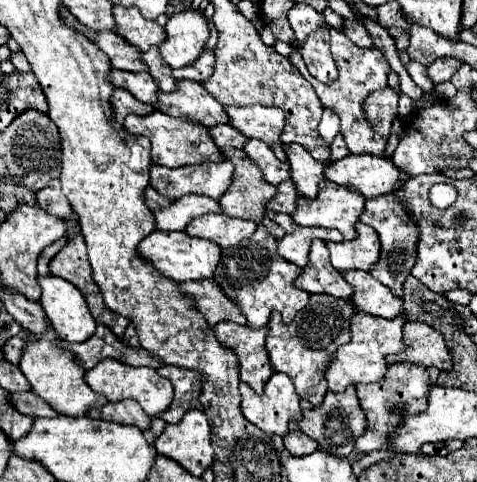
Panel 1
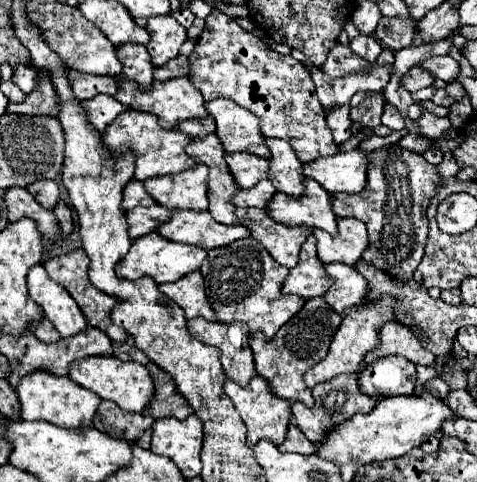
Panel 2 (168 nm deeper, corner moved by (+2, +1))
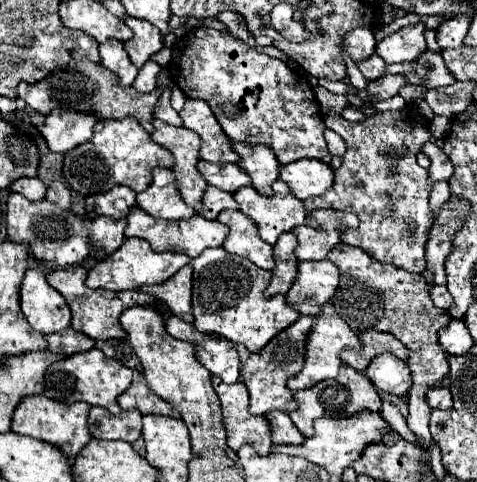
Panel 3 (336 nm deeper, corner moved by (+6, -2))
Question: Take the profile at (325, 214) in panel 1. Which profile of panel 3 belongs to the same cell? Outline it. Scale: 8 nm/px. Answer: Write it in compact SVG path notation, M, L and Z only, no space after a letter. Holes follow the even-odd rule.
M276 180L276 182L272 184L272 188L274 188L274 194L268 196L268 198L256 194L256 190L252 190L252 186L238 188L238 190L234 192L234 200L238 202L240 212L248 214L248 218L256 224L258 234L260 234L260 238L262 238L264 242L268 242L268 244L276 242L276 238L278 238L280 234L290 232L290 230L292 230L294 226L298 226L298 224L318 226L318 222L312 220L310 214L308 214L308 210L304 208L304 202L298 200L298 198L292 198L292 194L288 194L288 186L284 186L284 182Z

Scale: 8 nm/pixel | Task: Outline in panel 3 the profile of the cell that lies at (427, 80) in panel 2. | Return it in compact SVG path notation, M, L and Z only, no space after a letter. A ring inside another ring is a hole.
M386 74L384 78L378 78L374 82L368 82L366 86L366 92L370 96L368 102L380 102L380 100L388 100L392 98L394 94L398 94L398 90L404 86L404 78L400 76L392 76L392 74Z

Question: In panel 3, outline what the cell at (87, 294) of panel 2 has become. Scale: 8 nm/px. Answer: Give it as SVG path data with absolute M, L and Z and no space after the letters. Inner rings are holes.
M72 266L68 270L54 270L52 274L48 274L48 284L52 288L56 288L64 300L68 302L70 310L72 310L72 328L78 332L84 332L86 336L94 338L94 340L110 340L110 338L126 338L124 328L120 326L118 318L124 310L132 308L132 306L156 306L162 312L162 318L168 320L168 316L172 316L172 312L168 310L166 304L162 304L158 298L152 298L148 294L142 294L138 290L128 290L124 294L112 294L108 290L88 290L84 286L84 278L86 278L86 268L82 266Z

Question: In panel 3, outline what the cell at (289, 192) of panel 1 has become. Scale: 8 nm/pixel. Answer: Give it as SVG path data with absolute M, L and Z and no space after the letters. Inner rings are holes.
M212 186L206 188L206 192L202 196L202 204L204 204L204 210L198 212L198 214L204 216L204 218L208 218L208 220L214 220L220 210L226 210L226 208L238 210L236 200L232 198L230 192L222 192L222 190L216 190Z

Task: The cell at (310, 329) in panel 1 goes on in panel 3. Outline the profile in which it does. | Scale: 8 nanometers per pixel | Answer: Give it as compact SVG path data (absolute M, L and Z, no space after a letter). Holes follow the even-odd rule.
M300 316L290 328L274 336L256 354L248 352L244 346L236 346L240 356L240 376L250 392L250 406L248 406L250 414L266 414L270 410L282 410L288 414L296 410L296 400L292 398L292 392L286 388L286 382L294 374L298 374L304 366L304 342L310 326L312 326L312 316Z

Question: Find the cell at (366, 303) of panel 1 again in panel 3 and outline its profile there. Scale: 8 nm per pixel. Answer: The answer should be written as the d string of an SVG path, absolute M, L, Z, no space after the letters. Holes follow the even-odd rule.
M300 260L298 276L290 290L284 294L286 302L298 310L298 314L316 316L320 306L330 302L340 280L340 272L328 260Z

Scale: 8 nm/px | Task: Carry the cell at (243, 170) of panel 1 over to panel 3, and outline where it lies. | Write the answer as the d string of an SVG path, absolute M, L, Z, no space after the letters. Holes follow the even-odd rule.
M156 118L152 126L154 126L152 140L160 144L162 148L170 150L174 156L172 172L174 172L176 188L180 190L182 200L194 210L200 210L200 198L208 186L204 178L200 178L200 172L196 170L196 162L200 154L200 140L196 138L196 134L192 134L192 130L176 128Z

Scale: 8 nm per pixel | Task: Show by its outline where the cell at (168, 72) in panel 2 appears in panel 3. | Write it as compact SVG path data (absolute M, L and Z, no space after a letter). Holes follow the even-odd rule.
M148 60L138 70L138 76L136 76L132 88L136 88L138 92L152 92L152 90L156 90L156 74L160 74L160 70L166 70L166 68L160 68L160 64Z

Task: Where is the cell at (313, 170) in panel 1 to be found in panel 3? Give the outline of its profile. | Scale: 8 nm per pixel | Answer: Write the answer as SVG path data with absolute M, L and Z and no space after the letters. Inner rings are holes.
M236 142L232 150L240 156L236 166L240 166L250 176L252 188L258 194L270 196L272 194L270 184L278 178L278 168L280 168L280 162L272 154L272 150L262 144L248 146L244 142Z

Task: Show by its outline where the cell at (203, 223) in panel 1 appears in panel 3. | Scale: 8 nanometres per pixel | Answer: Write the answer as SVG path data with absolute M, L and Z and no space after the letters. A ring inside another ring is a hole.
M132 206L128 218L126 218L126 228L124 228L124 236L136 236L142 238L150 244L150 248L154 252L182 252L190 258L196 258L198 254L202 254L206 248L216 248L222 246L224 238L226 238L228 230L222 222L214 222L214 220L206 220L200 218L198 214L188 218L188 220L180 220L180 222L154 222L154 218L148 218L148 214L144 214L144 210L140 210L138 206Z

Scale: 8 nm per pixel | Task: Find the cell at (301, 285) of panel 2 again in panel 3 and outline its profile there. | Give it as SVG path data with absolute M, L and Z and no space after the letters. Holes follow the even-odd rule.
M292 232L280 234L278 242L272 248L274 248L276 266L272 270L268 288L264 290L266 298L272 298L274 294L286 294L288 286L292 286L292 282L296 280L296 262L298 260L292 254L292 250L296 248L296 236Z

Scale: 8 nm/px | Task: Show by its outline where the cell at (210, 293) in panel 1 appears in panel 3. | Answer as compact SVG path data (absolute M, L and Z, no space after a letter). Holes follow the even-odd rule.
M192 266L180 268L172 278L168 278L162 284L142 286L140 292L156 296L158 300L162 300L162 302L168 304L168 308L172 310L174 316L182 318L184 322L192 322L192 306L190 306L190 296L192 296Z

